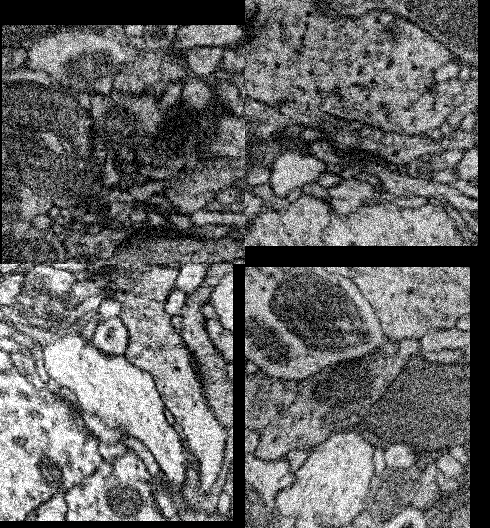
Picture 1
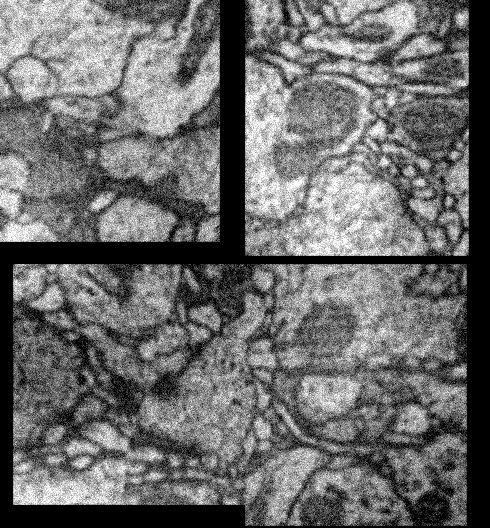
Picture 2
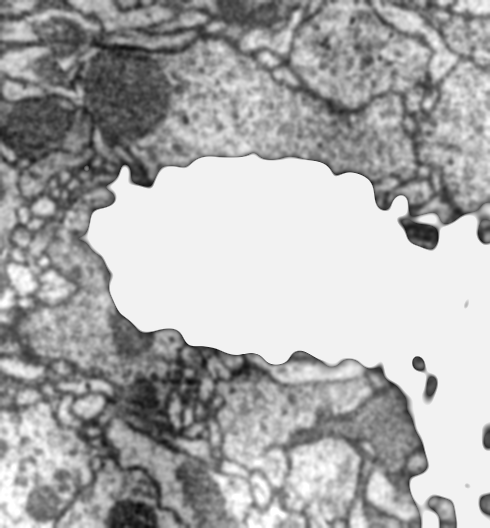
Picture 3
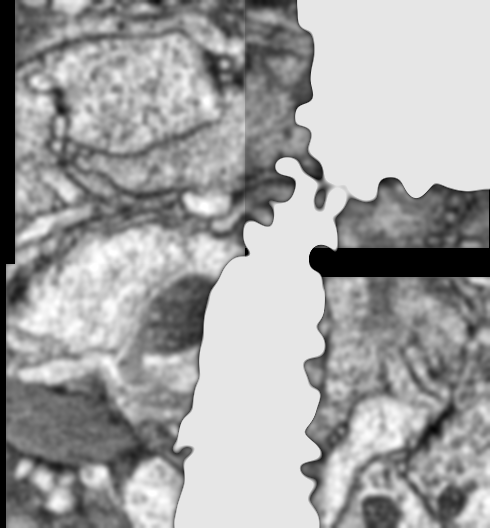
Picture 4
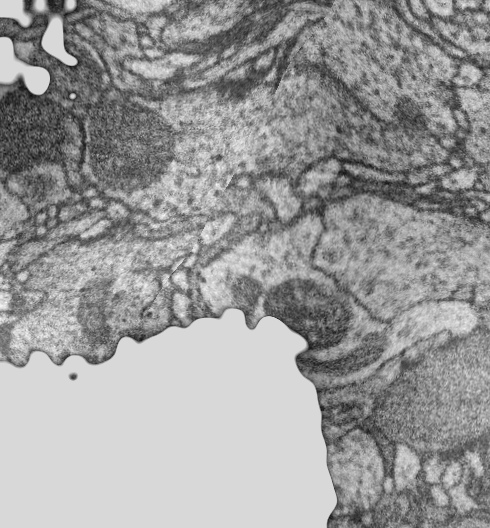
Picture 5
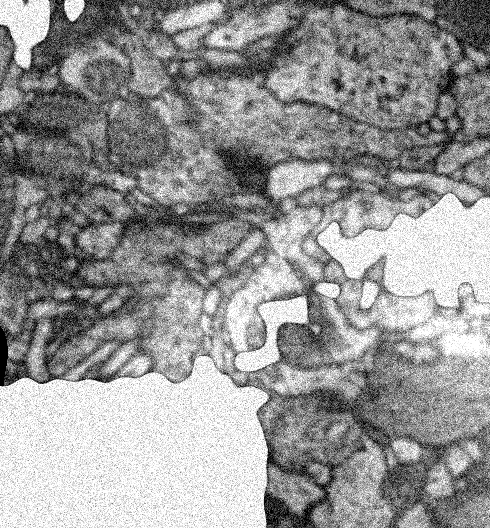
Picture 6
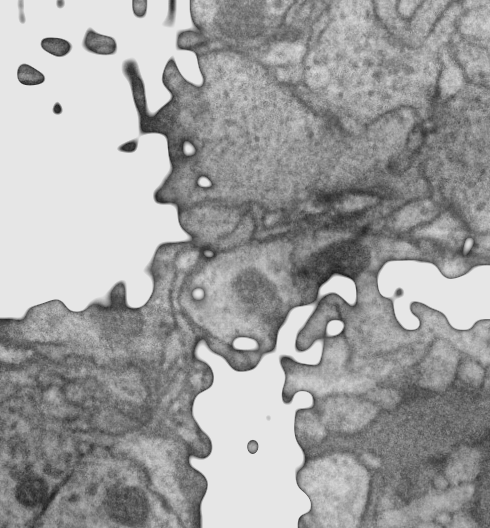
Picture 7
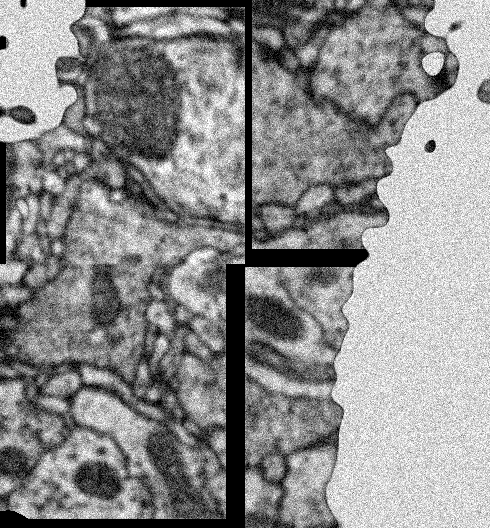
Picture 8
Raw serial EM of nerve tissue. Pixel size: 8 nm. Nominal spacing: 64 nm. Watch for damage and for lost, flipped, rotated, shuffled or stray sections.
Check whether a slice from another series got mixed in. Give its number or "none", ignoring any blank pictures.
none

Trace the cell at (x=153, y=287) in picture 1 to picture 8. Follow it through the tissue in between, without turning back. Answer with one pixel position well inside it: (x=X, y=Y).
(x=98, y=305)

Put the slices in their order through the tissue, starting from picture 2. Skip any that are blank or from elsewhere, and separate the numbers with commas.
2, 7, 3, 8, 5, 4, 6, 1

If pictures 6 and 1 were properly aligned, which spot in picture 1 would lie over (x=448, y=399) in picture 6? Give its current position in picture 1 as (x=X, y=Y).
(x=448, y=408)

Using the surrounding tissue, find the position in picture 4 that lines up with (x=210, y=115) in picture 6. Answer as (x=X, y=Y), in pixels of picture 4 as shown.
(x=247, y=109)

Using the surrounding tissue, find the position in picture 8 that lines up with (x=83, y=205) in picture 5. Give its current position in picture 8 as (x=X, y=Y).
(x=99, y=160)

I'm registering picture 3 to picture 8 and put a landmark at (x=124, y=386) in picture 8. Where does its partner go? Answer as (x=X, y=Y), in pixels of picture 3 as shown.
(x=157, y=420)

